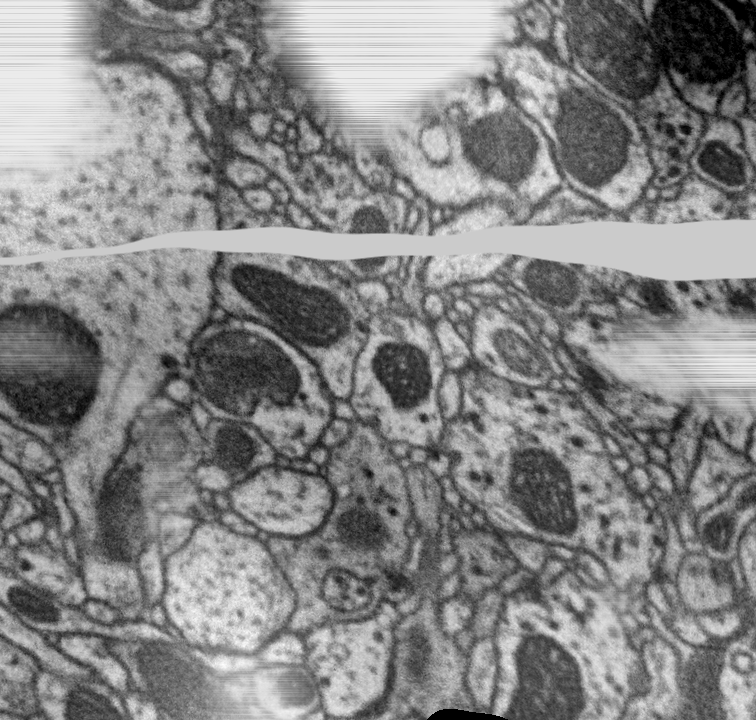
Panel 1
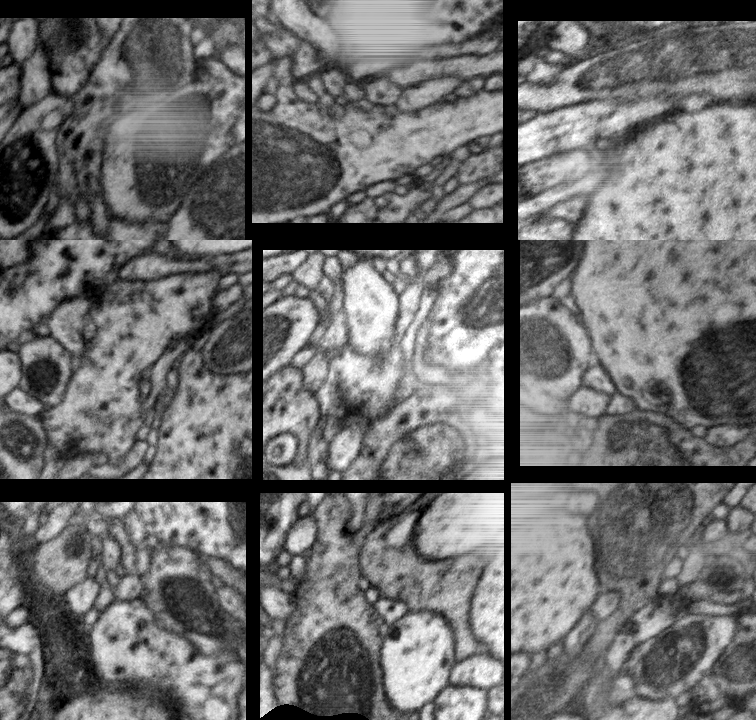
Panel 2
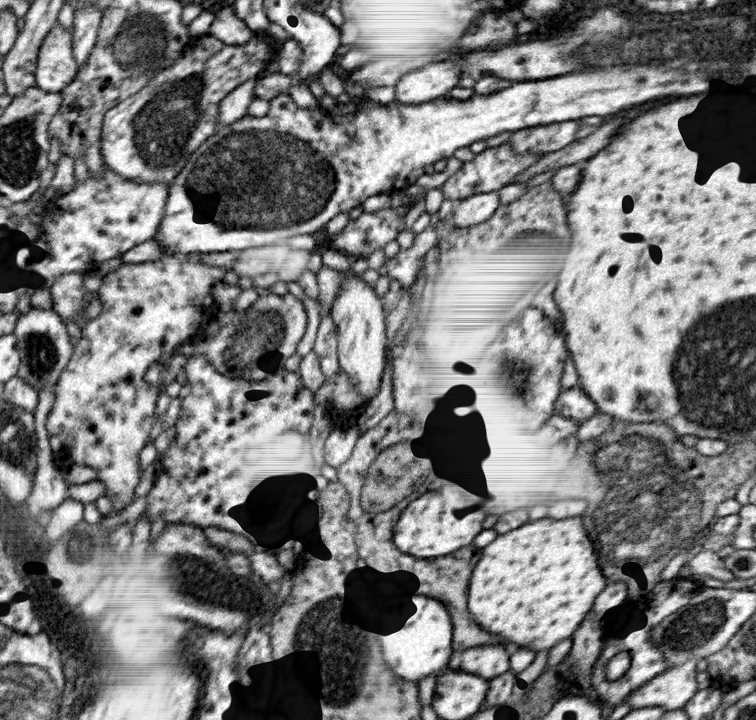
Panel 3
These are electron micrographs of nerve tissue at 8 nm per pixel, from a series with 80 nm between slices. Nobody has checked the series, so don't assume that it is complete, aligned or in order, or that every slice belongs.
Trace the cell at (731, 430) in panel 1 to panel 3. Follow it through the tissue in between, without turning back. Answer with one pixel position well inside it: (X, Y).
(44, 342)

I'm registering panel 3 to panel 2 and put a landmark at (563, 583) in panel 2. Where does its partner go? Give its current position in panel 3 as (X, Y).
(561, 581)

